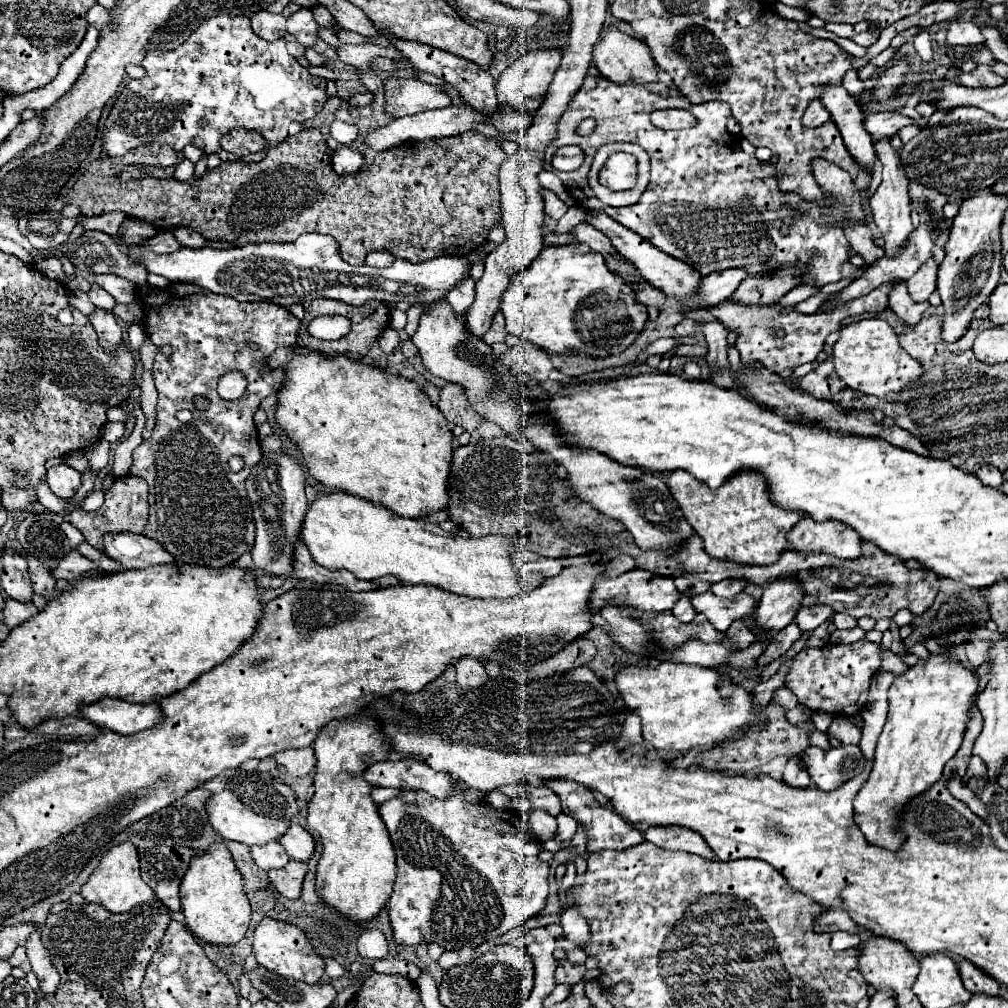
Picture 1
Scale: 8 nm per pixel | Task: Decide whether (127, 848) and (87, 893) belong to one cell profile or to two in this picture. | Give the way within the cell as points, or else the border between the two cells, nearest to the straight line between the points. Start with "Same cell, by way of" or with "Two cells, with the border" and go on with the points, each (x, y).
Same cell, by way of (105, 869)

